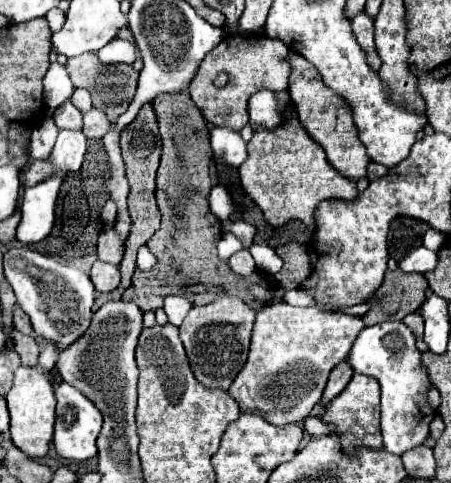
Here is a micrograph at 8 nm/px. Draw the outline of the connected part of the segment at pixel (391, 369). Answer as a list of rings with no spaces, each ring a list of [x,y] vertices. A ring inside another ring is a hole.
[[[380,322],[366,326],[358,334],[348,362],[354,372],[374,376],[382,386],[384,448],[392,454],[404,454],[406,450],[420,446],[428,436],[428,426],[434,418],[434,412],[426,402],[426,388],[430,386],[430,380],[420,364],[414,334],[402,322]]]

